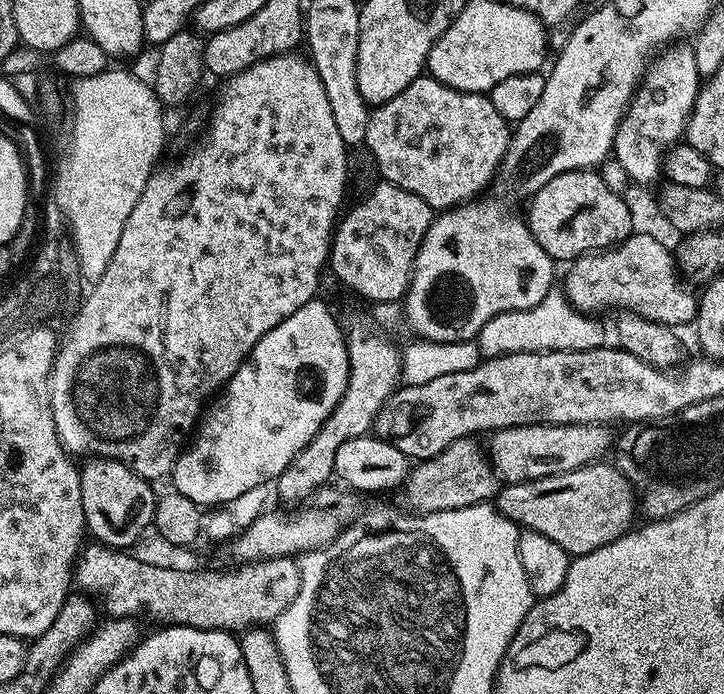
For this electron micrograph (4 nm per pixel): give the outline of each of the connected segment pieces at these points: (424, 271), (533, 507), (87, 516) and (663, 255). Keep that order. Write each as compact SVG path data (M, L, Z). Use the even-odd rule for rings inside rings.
M499 182L493 183L487 194L473 198L467 204L458 204L454 208L449 208L433 215L432 225L426 230L416 255L416 266L412 269L412 280L408 283L408 291L404 293L402 301L403 319L405 321L409 320L413 330L416 331L415 335L421 340L429 340L430 342L475 341L479 337L482 326L486 326L486 322L490 322L490 318L510 310L526 310L530 306L538 306L538 302L542 302L542 298L546 298L546 294L553 291L552 276L550 273L544 272L544 263L546 263L546 257L542 246L538 246L534 234L528 228L525 217L521 213L519 216L512 209L511 190L506 185L499 184Z
M608 463L588 464L566 474L554 474L550 478L504 484L494 497L495 506L503 516L513 520L521 529L546 534L550 542L558 542L558 546L565 548L573 557L586 554L590 550L598 550L598 546L606 546L629 531L634 524L632 519L638 516L636 489L615 463Z
M96 454L93 457L79 465L84 527L93 541L117 550L131 549L131 544L138 543L140 535L153 527L158 492L149 481L134 474L130 466L110 456Z
M633 231L615 248L577 256L567 268L562 291L579 312L601 314L607 308L616 308L669 326L691 325L696 319L698 296L682 279L673 249L671 252L658 237L648 232Z

